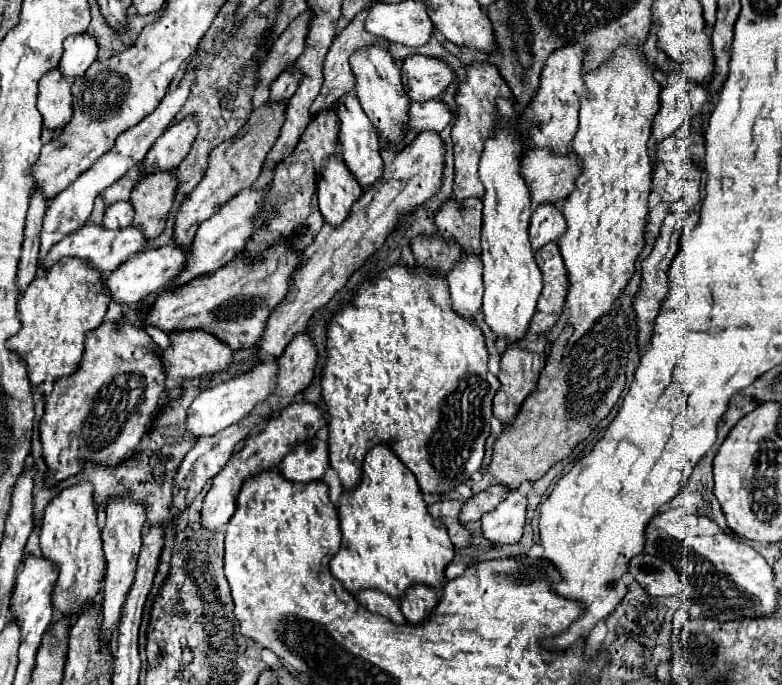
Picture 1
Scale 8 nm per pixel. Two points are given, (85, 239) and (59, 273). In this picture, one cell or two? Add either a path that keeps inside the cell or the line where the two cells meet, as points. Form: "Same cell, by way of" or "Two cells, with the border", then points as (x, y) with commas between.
Two cells, with the border (41, 271), (50, 269), (63, 257), (80, 257), (106, 275)

